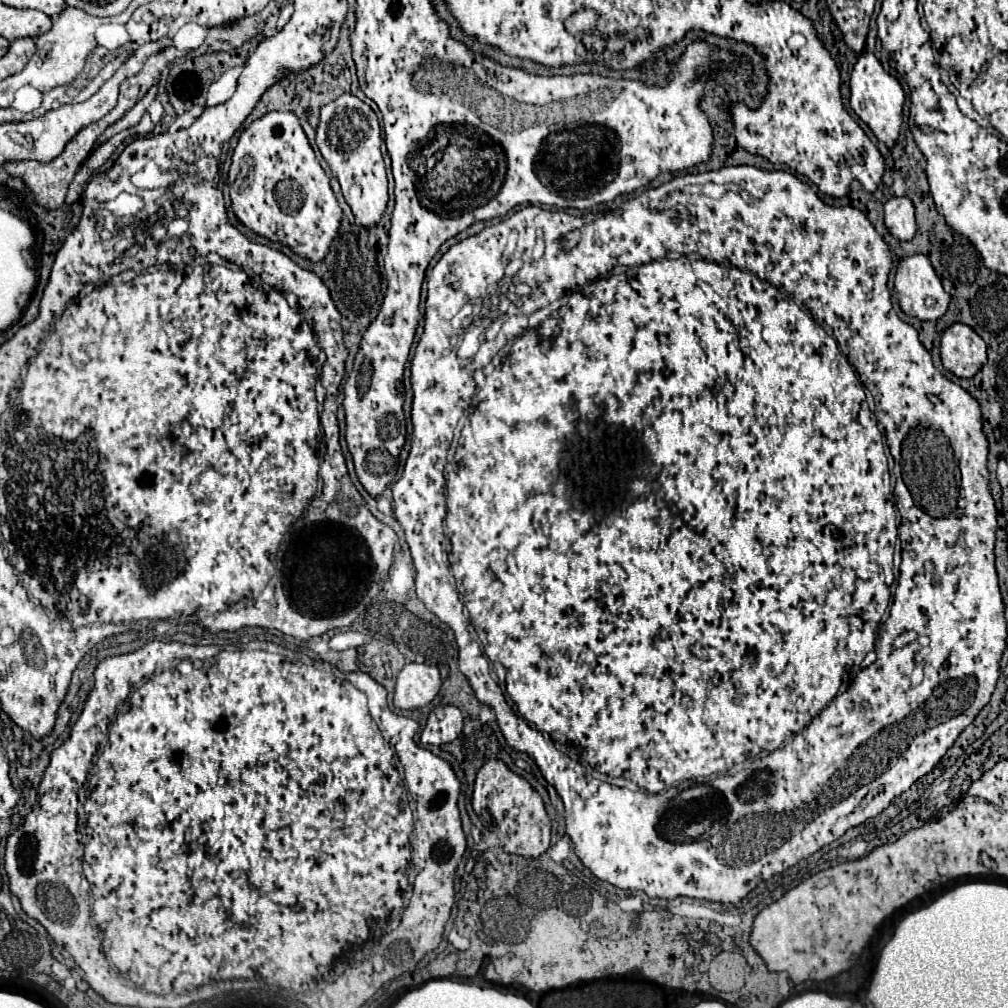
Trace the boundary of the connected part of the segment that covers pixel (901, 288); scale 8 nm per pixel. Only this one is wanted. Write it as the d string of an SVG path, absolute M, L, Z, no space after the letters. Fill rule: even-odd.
M917 254L903 258L895 274L895 290L899 292L899 306L907 316L919 320L937 320L947 312L949 294L943 290L927 256ZM933 296L937 300L935 308L925 308L923 300Z

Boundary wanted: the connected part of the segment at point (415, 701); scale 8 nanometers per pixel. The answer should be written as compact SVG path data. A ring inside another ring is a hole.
M409 662L397 676L393 704L401 710L413 710L427 706L441 688L441 676L437 666Z

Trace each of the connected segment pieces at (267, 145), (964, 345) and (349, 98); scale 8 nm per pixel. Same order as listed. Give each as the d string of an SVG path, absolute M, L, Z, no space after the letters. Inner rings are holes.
M269 112L243 130L229 170L229 196L235 216L251 232L281 242L311 262L327 256L343 218L329 178L293 112Z
M953 324L941 338L941 360L951 374L973 378L987 362L987 346L969 326Z
M341 94L337 100L321 108L321 122L317 126L317 146L325 162L331 168L331 174L339 180L345 202L351 206L357 226L373 228L381 222L381 216L387 208L387 174L381 156L381 128L377 114L353 94Z

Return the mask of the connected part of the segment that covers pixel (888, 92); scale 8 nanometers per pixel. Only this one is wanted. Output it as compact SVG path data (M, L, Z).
M863 52L851 72L851 108L873 130L877 140L883 142L887 148L893 148L897 142L903 120L903 102L905 92L899 80L891 78L871 52Z

